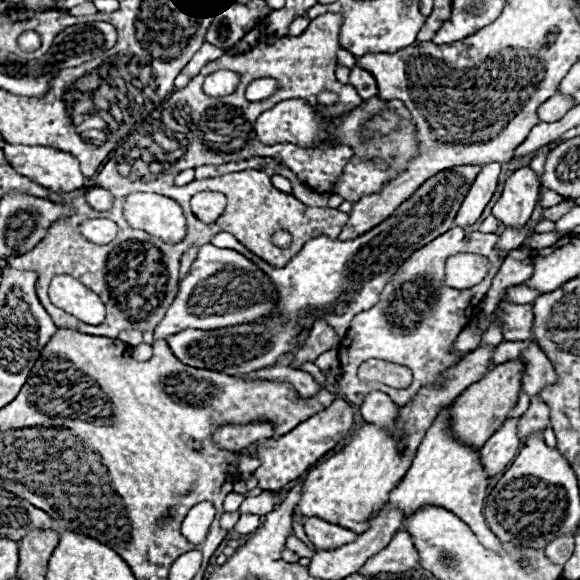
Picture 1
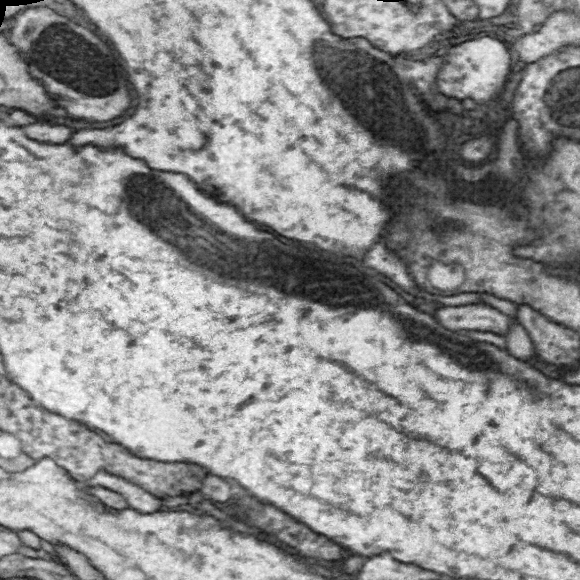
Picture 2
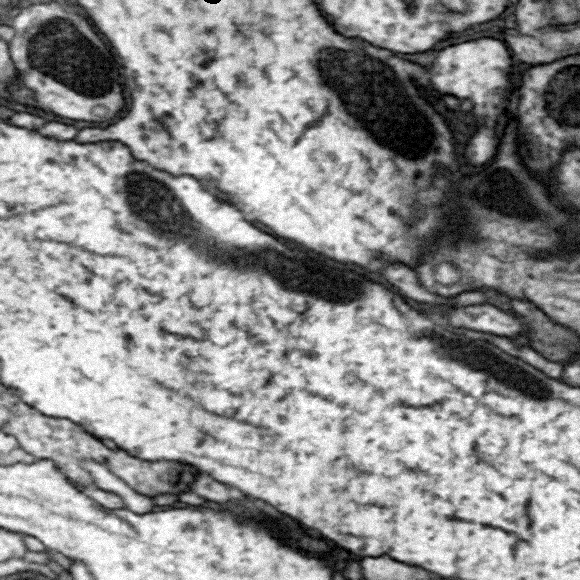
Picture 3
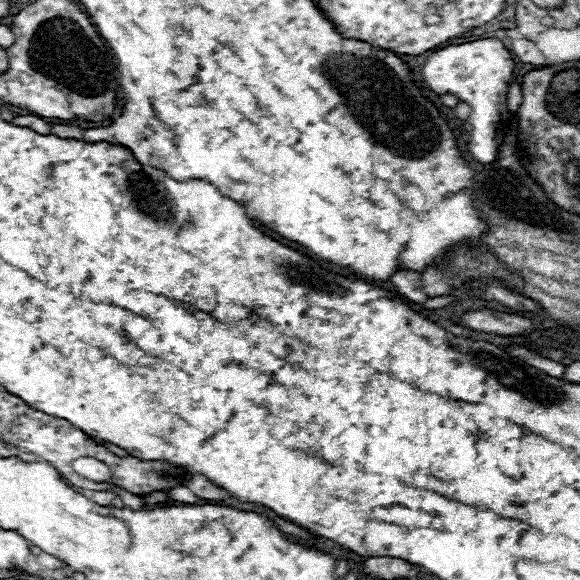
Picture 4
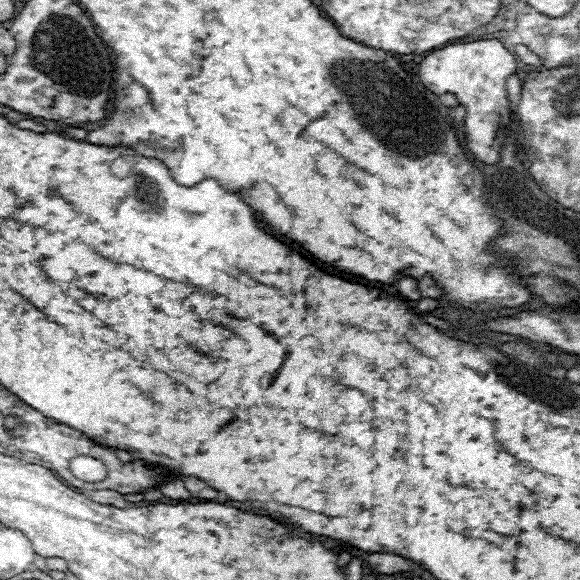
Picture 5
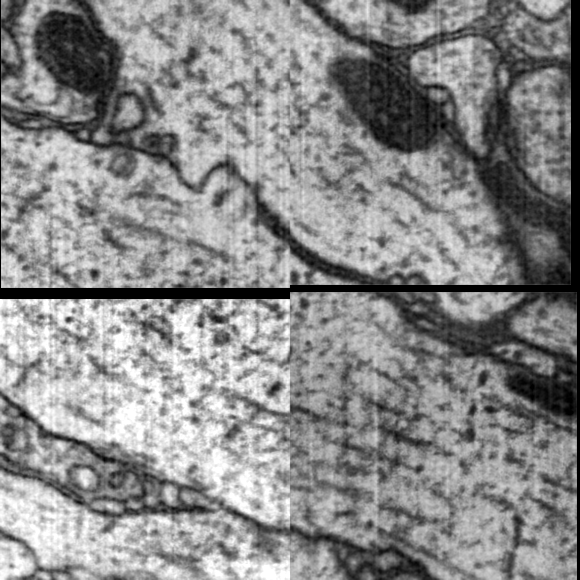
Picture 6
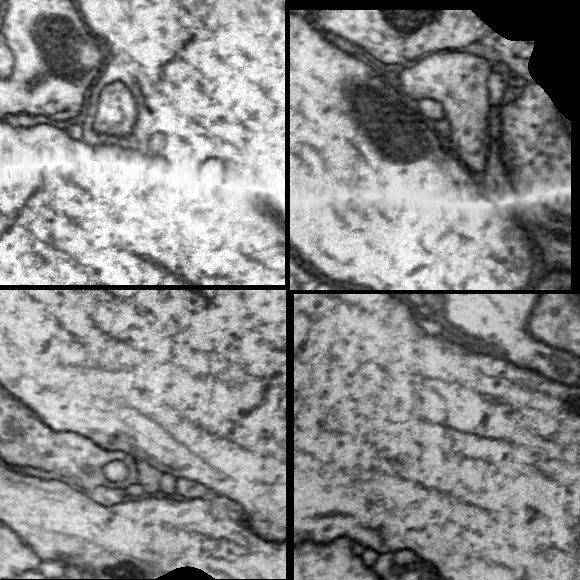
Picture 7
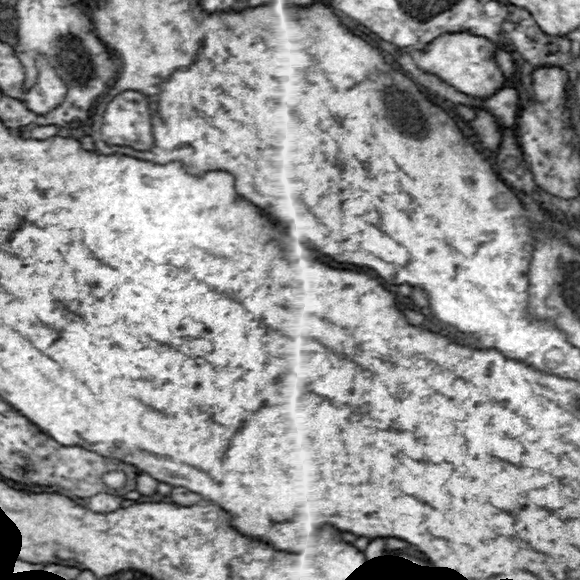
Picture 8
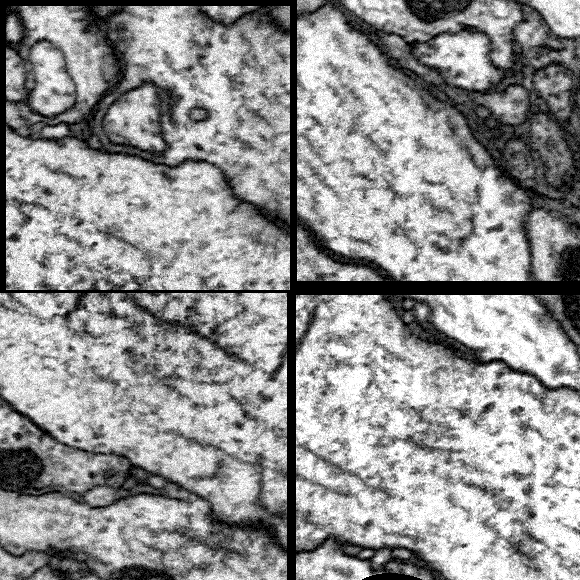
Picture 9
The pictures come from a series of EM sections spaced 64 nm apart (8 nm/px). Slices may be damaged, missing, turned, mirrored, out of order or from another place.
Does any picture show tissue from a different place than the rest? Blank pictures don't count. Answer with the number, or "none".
1

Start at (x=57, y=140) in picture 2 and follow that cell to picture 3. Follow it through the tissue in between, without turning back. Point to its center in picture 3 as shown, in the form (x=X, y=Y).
(x=56, y=131)

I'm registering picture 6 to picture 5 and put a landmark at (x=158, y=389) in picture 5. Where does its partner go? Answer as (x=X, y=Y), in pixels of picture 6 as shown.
(x=158, y=398)

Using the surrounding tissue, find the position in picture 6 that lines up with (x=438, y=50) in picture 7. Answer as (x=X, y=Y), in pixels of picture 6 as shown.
(x=443, y=34)

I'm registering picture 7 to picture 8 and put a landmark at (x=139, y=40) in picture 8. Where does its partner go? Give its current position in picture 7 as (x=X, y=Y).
(x=128, y=28)

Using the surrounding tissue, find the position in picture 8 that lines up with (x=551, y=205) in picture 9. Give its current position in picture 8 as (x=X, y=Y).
(x=544, y=208)

